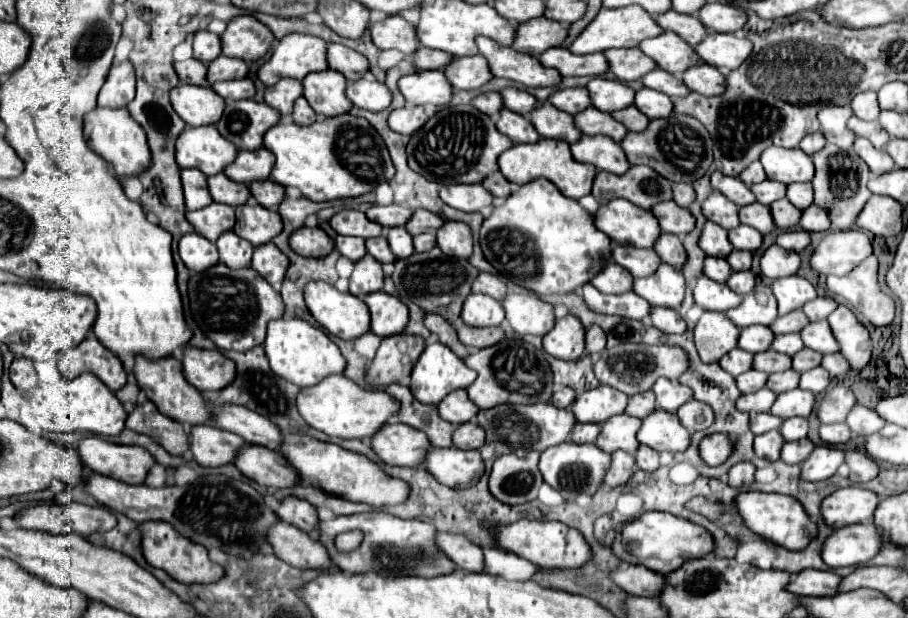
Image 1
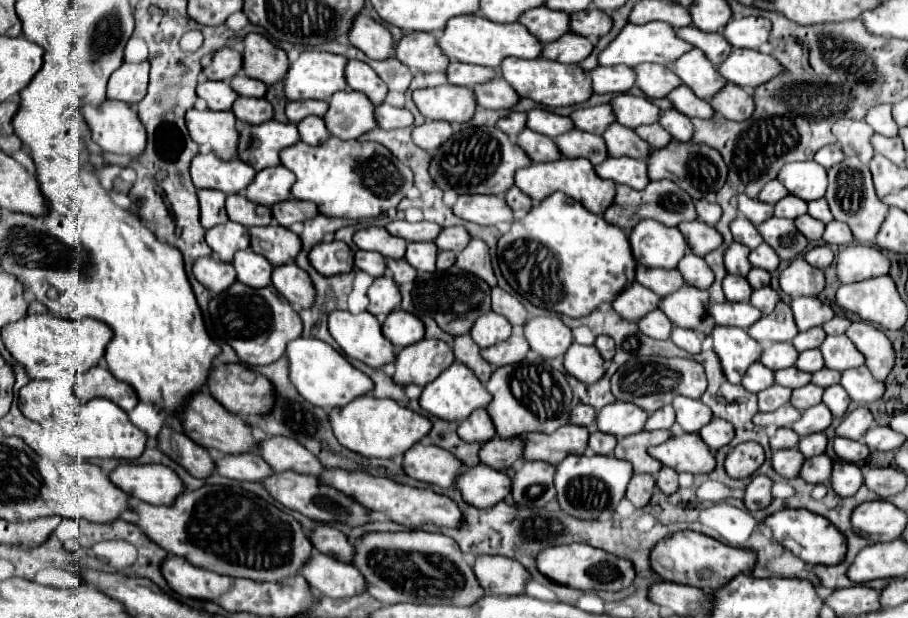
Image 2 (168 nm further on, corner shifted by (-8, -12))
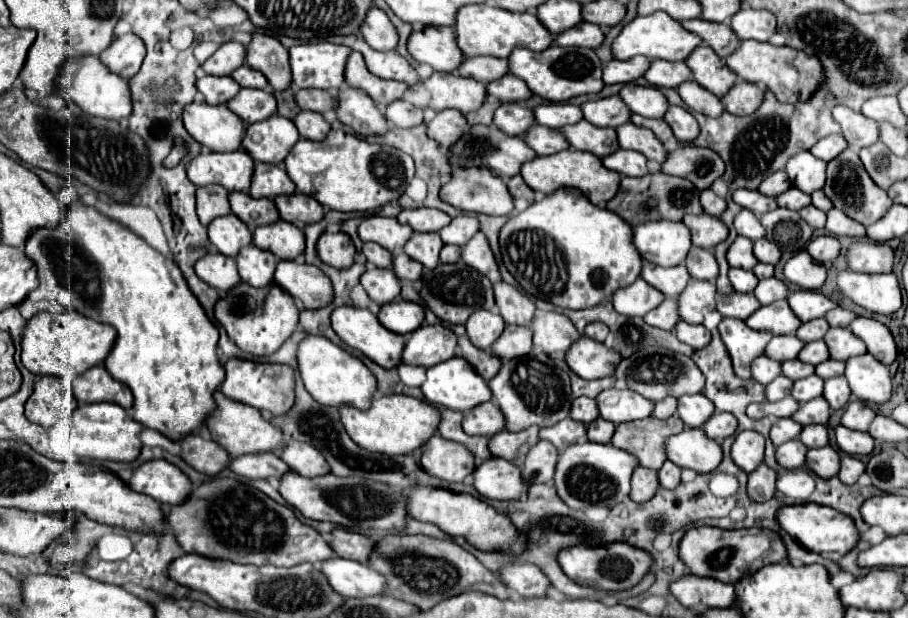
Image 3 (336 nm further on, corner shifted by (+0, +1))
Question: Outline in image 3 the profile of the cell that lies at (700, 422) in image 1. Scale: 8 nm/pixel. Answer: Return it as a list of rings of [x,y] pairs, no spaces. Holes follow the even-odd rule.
[[[715,413],[705,425],[703,425],[703,431],[715,439],[715,441],[721,441],[725,437],[731,437],[735,435],[737,431],[737,419],[729,413]]]

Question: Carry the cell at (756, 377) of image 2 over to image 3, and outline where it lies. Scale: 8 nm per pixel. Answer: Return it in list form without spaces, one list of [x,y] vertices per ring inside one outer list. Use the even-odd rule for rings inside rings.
[[[757,357],[757,361],[753,361],[753,379],[759,381],[761,385],[769,385],[775,377],[781,375],[781,363],[773,361],[769,357]]]

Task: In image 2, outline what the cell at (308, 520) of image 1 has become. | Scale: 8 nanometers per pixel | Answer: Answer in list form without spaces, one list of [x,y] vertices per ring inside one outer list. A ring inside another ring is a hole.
[[[321,524],[311,532],[309,540],[311,540],[315,550],[325,552],[325,554],[329,554],[341,562],[351,562],[349,554],[353,554],[353,546],[349,546],[347,536],[343,532],[339,532],[337,528]]]

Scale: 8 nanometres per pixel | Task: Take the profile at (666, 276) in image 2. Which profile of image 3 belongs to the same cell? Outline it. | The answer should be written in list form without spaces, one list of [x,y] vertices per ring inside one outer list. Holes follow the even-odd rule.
[[[645,265],[641,277],[669,299],[677,299],[691,281],[691,275],[687,273],[685,265],[677,265],[669,269],[657,265]]]

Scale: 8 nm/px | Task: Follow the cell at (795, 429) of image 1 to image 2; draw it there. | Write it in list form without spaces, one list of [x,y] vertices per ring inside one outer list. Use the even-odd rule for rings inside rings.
[[[823,432],[819,434],[809,434],[809,436],[803,436],[799,440],[799,450],[805,458],[809,456],[817,456],[821,452],[825,452],[825,446],[827,446],[827,436]]]

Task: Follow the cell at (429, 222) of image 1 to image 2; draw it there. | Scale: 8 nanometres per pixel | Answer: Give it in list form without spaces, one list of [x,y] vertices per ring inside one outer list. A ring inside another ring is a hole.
[[[453,226],[453,228],[443,228],[439,232],[439,236],[435,238],[435,246],[439,250],[451,250],[451,252],[457,252],[457,250],[463,250],[465,248],[465,242],[469,242],[469,234],[463,226]]]

